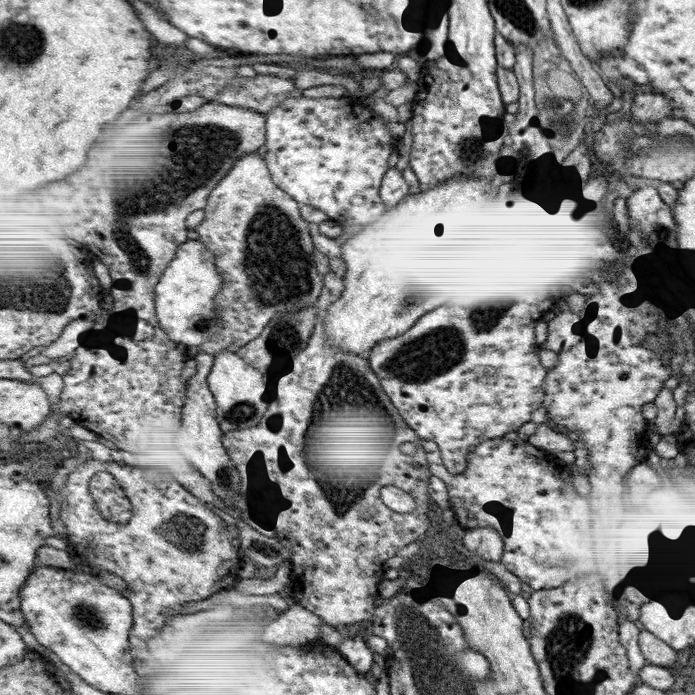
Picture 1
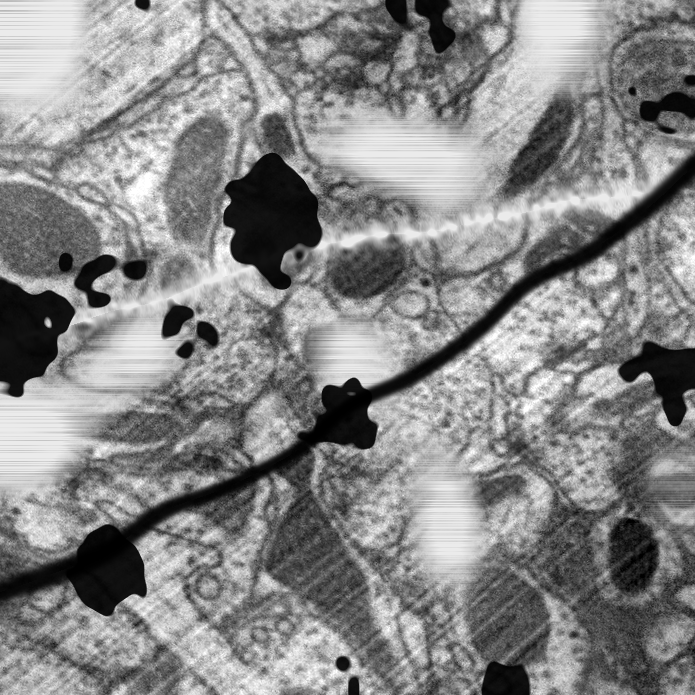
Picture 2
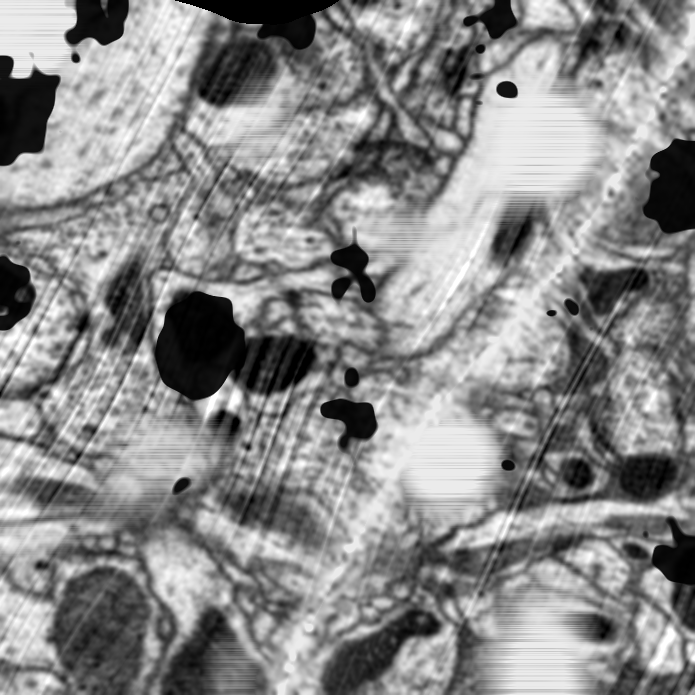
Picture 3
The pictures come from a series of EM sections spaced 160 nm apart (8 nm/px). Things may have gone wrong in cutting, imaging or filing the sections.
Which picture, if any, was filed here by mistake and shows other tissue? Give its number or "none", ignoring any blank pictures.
none

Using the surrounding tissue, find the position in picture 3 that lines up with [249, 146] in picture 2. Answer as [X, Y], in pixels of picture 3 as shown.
[182, 235]

